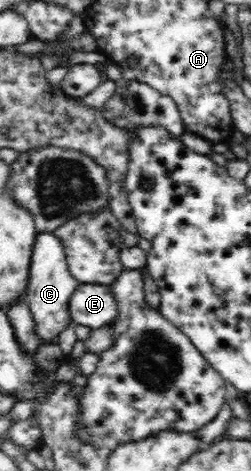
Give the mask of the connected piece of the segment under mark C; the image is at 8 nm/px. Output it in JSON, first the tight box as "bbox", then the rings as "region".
{"bbox":[26,231,81,344],"region":[[[43,231],[36,235],[31,247],[31,259],[28,261],[28,279],[26,300],[35,320],[35,333],[40,337],[41,344],[55,343],[59,333],[72,321],[70,299],[74,291],[81,285],[70,272],[66,262],[66,250],[63,241],[55,232]]]}

